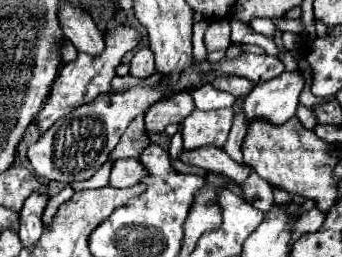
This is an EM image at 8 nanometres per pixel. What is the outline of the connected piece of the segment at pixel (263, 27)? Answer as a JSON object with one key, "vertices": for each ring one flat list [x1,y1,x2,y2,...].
{"vertices":[[254,17,250,21,250,27,266,37,274,37,274,31,276,31,276,25,272,23,272,19,266,19,266,17]]}

